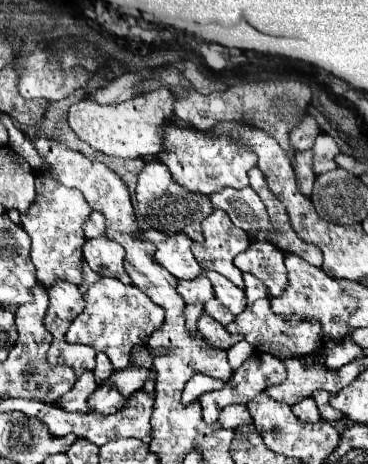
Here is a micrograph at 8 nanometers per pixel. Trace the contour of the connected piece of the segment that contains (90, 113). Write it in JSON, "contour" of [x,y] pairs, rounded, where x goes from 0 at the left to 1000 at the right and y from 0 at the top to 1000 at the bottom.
{"contour":[[[448,188],[372,205],[329,226],[269,226],[247,213],[226,213],[188,231],[182,265],[215,300],[285,334],[340,343],[427,334],[438,325],[438,274],[470,248],[470,218],[476,209]]]}

